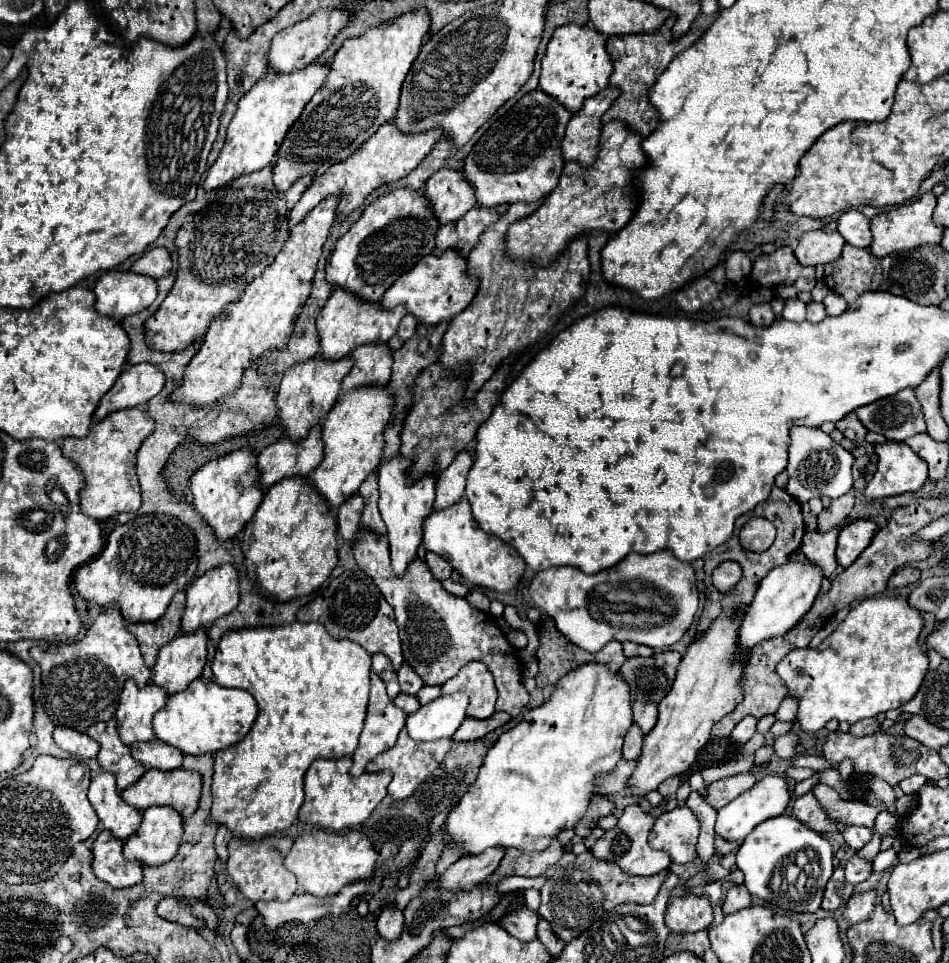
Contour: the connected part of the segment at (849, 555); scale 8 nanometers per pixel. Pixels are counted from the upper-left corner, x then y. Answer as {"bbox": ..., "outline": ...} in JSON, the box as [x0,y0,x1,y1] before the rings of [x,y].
{"bbox":[837,519,877,567],"outline":[[[857,519],[857,521],[849,523],[839,533],[837,563],[841,567],[849,567],[869,547],[875,531],[877,531],[877,523],[871,519]]]}

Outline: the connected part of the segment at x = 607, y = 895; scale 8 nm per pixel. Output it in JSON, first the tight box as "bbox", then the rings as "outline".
{"bbox":[537,849,669,943],"outline":[[[587,849],[585,853],[577,855],[577,859],[571,865],[557,869],[555,875],[547,879],[547,883],[539,889],[541,903],[539,903],[537,915],[549,923],[551,931],[563,943],[569,943],[591,925],[591,921],[597,915],[597,909],[613,909],[615,905],[625,903],[625,901],[633,901],[639,905],[651,903],[657,897],[659,887],[663,885],[667,875],[669,875],[669,869],[663,869],[661,873],[651,875],[651,877],[639,877],[639,875],[635,877],[635,875],[625,873],[613,861],[597,859]]]}

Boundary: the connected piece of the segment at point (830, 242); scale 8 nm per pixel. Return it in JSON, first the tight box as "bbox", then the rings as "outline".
{"bbox":[795,231,845,265],"outline":[[[809,231],[801,235],[799,245],[795,247],[795,257],[801,265],[825,265],[839,257],[843,245],[845,239],[837,231]]]}

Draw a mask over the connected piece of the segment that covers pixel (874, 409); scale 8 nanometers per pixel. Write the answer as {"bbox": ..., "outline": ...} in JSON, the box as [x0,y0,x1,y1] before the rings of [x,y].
{"bbox":[855,389,927,441],"outline":[[[903,389],[891,397],[879,399],[855,411],[861,423],[891,441],[905,441],[917,433],[925,433],[927,423],[913,389]]]}

